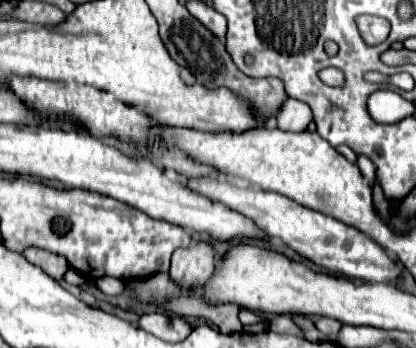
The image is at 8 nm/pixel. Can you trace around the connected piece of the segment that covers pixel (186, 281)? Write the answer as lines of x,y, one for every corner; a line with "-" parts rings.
194,242
188,248
178,248
172,256
170,276
182,286
204,284
214,268
216,250
212,242

